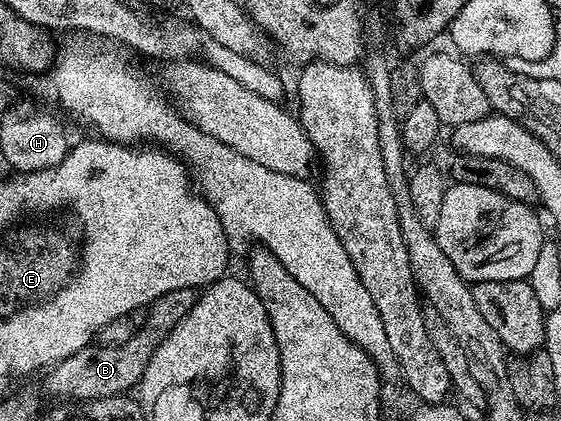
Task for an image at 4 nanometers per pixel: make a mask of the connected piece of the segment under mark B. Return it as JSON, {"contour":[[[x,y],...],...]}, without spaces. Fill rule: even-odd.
{"contour":[[[180,287],[180,291],[168,291],[168,295],[160,295],[145,310],[146,321],[150,325],[143,327],[139,333],[131,335],[127,341],[119,345],[98,345],[91,343],[76,355],[58,362],[45,374],[46,389],[50,393],[59,393],[59,398],[71,401],[95,401],[105,397],[120,397],[131,392],[130,388],[141,386],[142,376],[160,343],[168,339],[172,327],[188,315],[188,311],[198,301],[199,290]]]}

